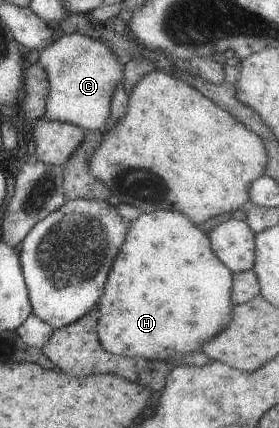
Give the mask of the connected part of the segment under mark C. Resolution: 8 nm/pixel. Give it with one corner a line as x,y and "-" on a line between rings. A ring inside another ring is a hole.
70,33
62,35
52,41
50,45
38,49
38,63
42,65
46,73
46,83
48,83
48,95
44,103
44,114
42,117
48,121
56,121
80,127
85,131
102,131
109,117
110,97
118,85
123,85
123,67
118,63
118,59
110,52
110,49
95,39

